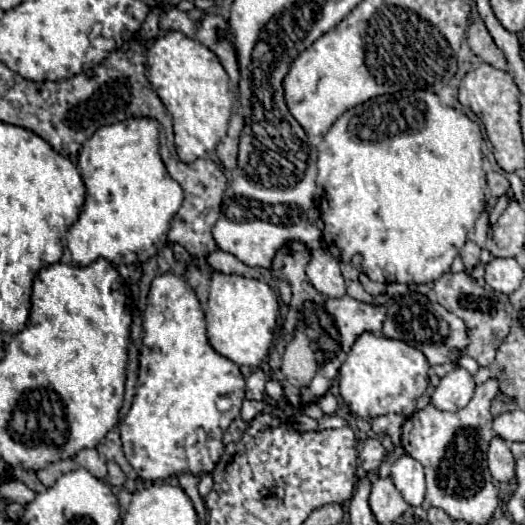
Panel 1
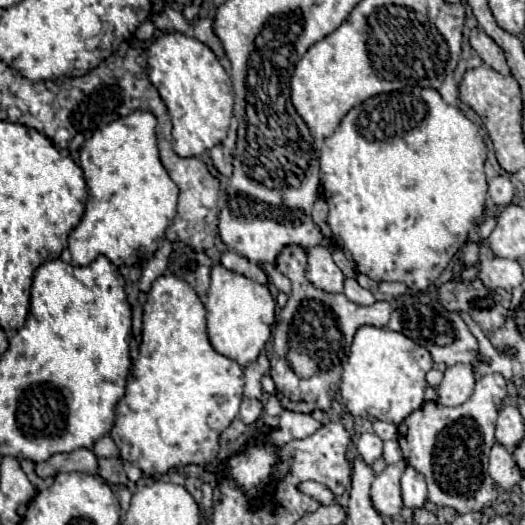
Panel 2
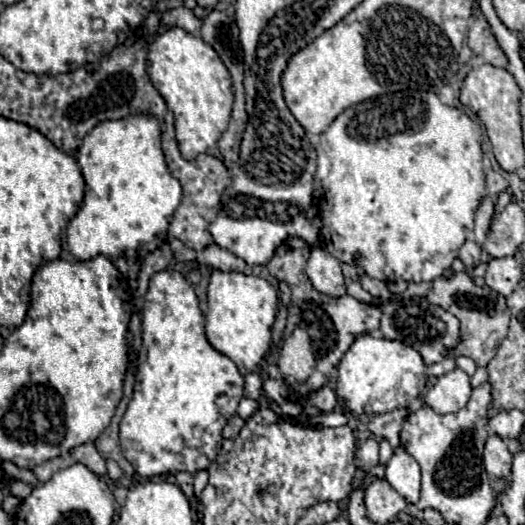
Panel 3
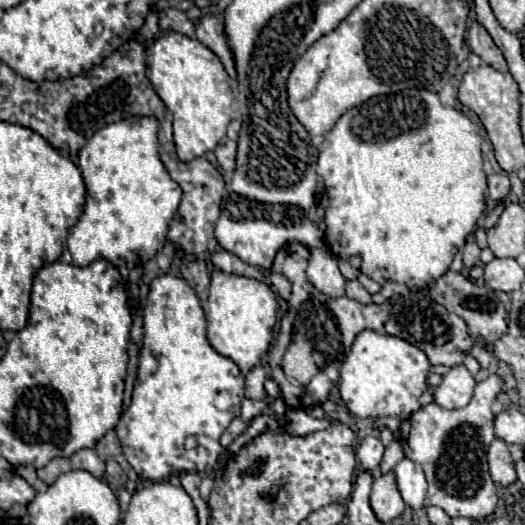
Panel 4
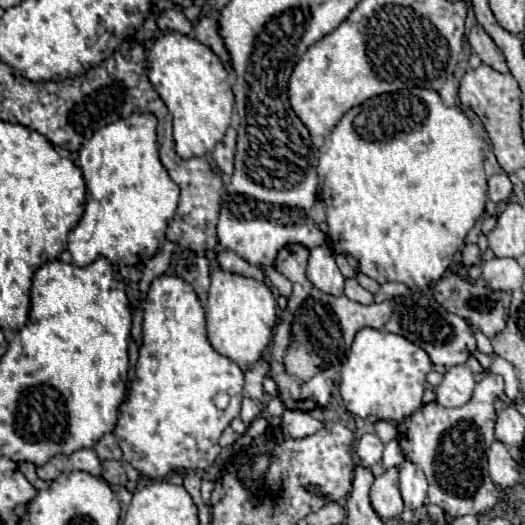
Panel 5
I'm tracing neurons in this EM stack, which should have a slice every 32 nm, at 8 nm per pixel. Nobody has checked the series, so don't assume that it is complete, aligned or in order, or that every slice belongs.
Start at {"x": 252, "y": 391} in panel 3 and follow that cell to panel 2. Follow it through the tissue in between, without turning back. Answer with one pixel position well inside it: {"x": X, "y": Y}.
{"x": 253, "y": 375}

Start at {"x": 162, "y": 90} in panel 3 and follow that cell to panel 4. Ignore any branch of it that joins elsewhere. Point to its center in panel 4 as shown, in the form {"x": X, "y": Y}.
{"x": 194, "y": 83}

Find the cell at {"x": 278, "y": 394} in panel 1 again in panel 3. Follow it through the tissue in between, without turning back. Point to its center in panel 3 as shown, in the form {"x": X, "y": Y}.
{"x": 277, "y": 389}

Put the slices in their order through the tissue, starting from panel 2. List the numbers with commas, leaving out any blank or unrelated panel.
2, 5, 4, 1, 3

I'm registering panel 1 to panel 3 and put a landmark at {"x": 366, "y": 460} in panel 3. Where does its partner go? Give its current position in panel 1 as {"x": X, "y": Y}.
{"x": 369, "y": 462}

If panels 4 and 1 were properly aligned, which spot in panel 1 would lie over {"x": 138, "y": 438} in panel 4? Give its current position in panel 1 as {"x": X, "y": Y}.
{"x": 138, "y": 438}

